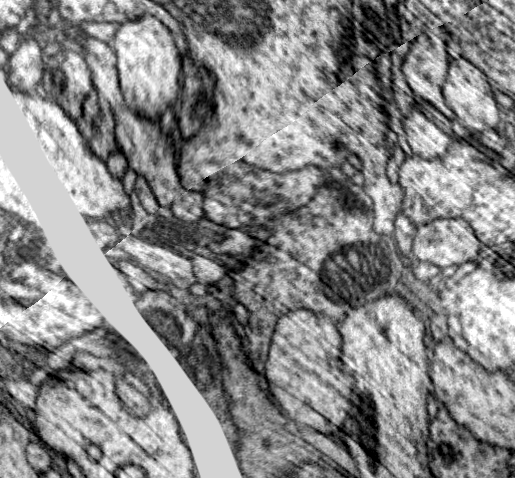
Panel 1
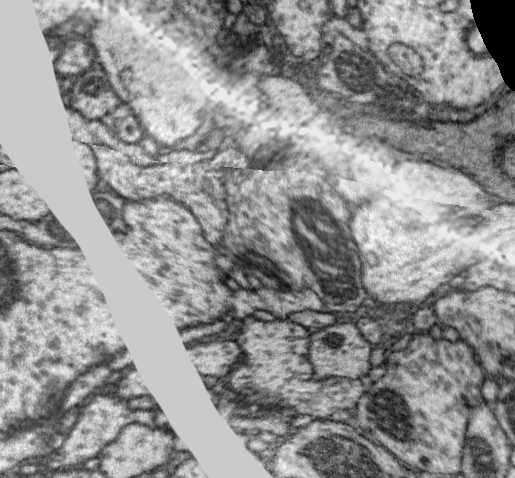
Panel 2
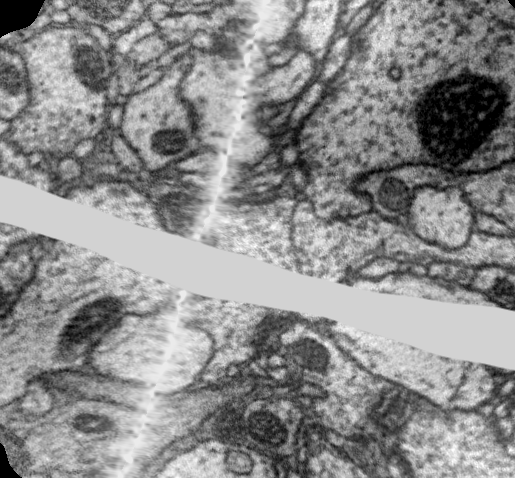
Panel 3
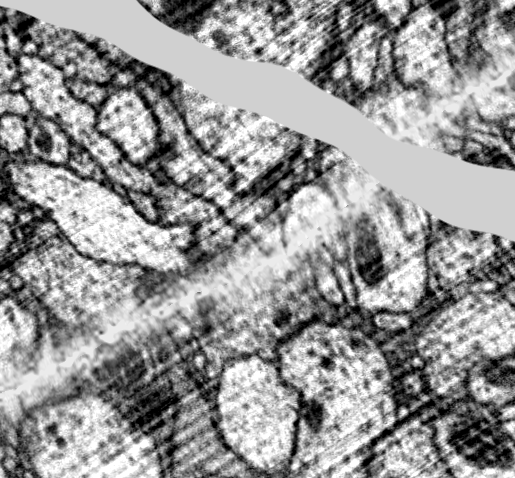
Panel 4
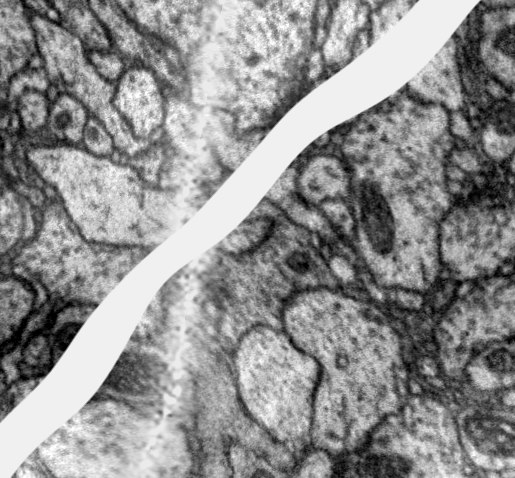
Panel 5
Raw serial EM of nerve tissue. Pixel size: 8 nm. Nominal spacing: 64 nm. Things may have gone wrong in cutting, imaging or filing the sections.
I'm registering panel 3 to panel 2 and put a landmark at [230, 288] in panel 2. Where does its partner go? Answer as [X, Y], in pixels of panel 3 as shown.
[291, 166]

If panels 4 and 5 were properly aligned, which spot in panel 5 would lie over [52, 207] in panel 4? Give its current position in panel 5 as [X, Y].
[63, 188]

